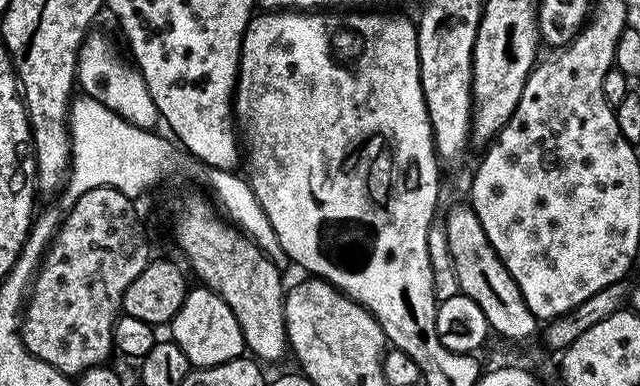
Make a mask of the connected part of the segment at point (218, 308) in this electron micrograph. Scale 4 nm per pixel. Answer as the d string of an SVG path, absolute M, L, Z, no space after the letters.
M200 284L197 287L197 290L196 287L189 289L182 308L178 308L178 312L172 317L171 341L176 342L182 352L186 352L189 363L196 368L217 366L241 357L246 350L244 333L234 312L230 312L226 300L219 298L207 286Z

